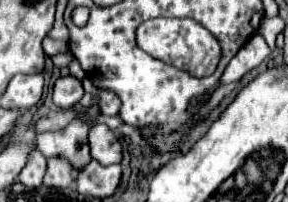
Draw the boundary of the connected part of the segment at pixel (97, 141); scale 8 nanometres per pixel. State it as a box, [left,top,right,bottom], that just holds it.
[88,125,122,165]

